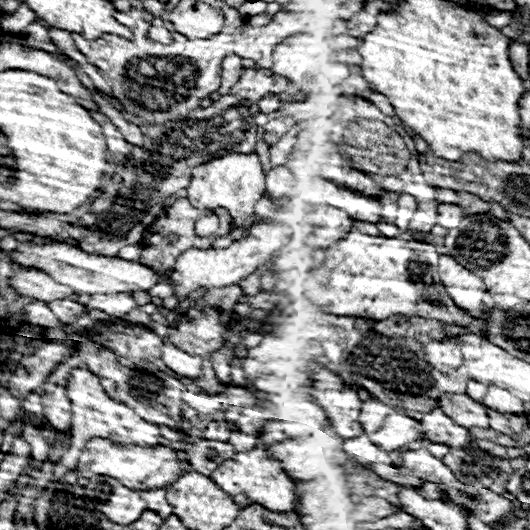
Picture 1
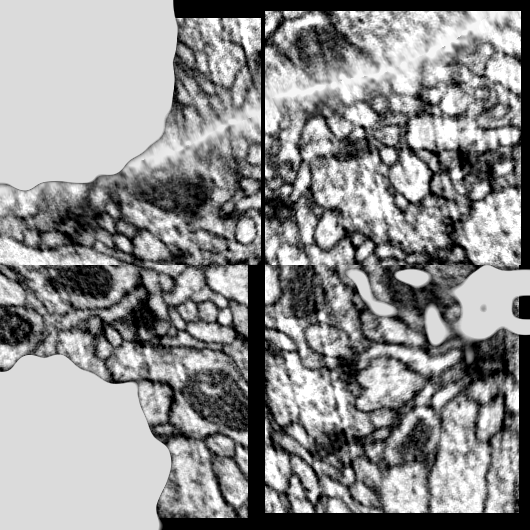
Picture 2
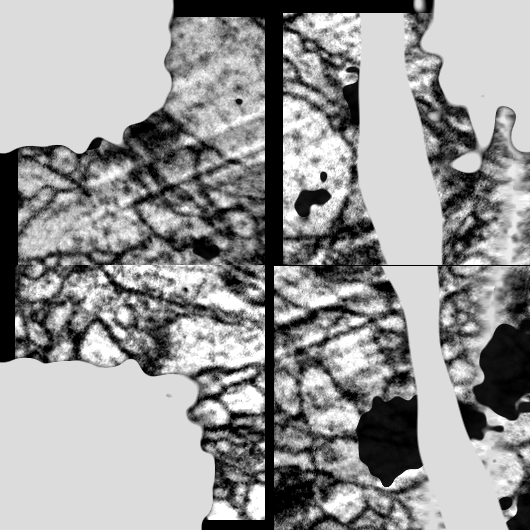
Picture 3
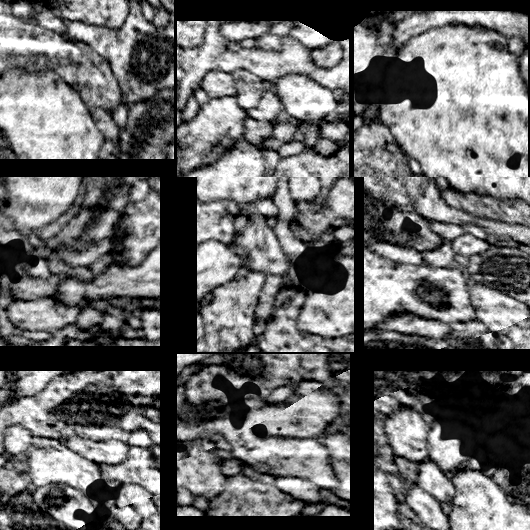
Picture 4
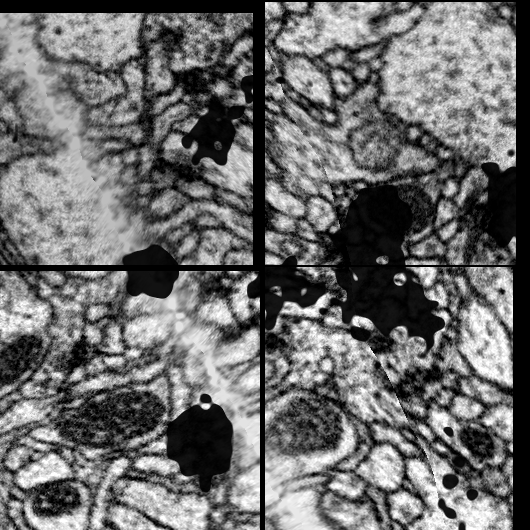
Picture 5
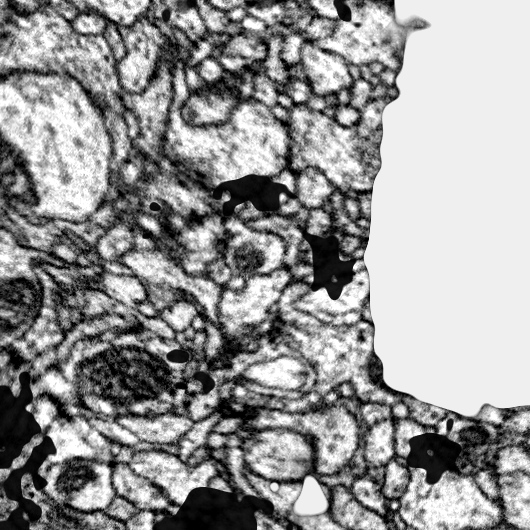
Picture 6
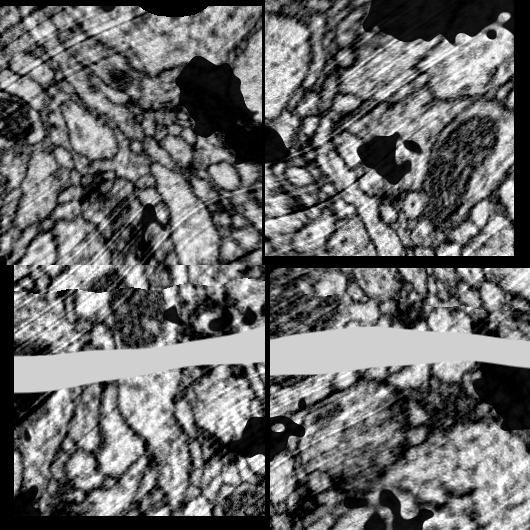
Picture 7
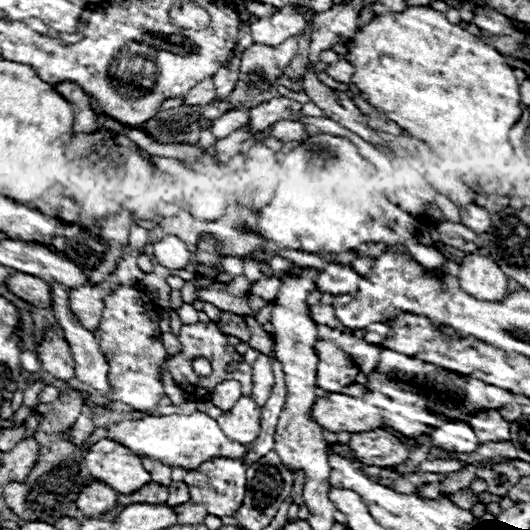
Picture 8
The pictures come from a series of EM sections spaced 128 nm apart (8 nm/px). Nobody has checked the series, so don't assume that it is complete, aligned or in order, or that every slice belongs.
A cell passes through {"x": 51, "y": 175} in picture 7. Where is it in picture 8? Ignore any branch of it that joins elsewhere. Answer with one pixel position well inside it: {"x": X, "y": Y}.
{"x": 224, "y": 484}

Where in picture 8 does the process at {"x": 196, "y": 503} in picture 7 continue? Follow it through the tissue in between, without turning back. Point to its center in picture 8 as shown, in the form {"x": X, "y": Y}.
{"x": 488, "y": 427}

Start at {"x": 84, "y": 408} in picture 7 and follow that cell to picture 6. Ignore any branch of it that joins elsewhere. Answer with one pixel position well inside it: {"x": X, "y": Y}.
{"x": 344, "y": 509}

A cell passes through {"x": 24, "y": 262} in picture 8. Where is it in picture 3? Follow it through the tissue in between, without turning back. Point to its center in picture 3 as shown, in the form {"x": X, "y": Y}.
{"x": 306, "y": 288}

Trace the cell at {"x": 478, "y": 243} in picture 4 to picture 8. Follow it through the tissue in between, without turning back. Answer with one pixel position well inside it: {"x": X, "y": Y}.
{"x": 473, "y": 216}

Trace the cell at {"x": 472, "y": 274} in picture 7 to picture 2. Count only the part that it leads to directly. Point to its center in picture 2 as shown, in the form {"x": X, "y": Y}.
{"x": 398, "y": 104}

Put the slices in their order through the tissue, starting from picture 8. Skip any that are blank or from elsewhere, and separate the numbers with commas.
8, 3, 1, 4, 6, 5, 2, 7

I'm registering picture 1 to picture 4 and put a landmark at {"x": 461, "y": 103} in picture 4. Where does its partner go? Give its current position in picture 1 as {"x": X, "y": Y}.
{"x": 454, "y": 80}

